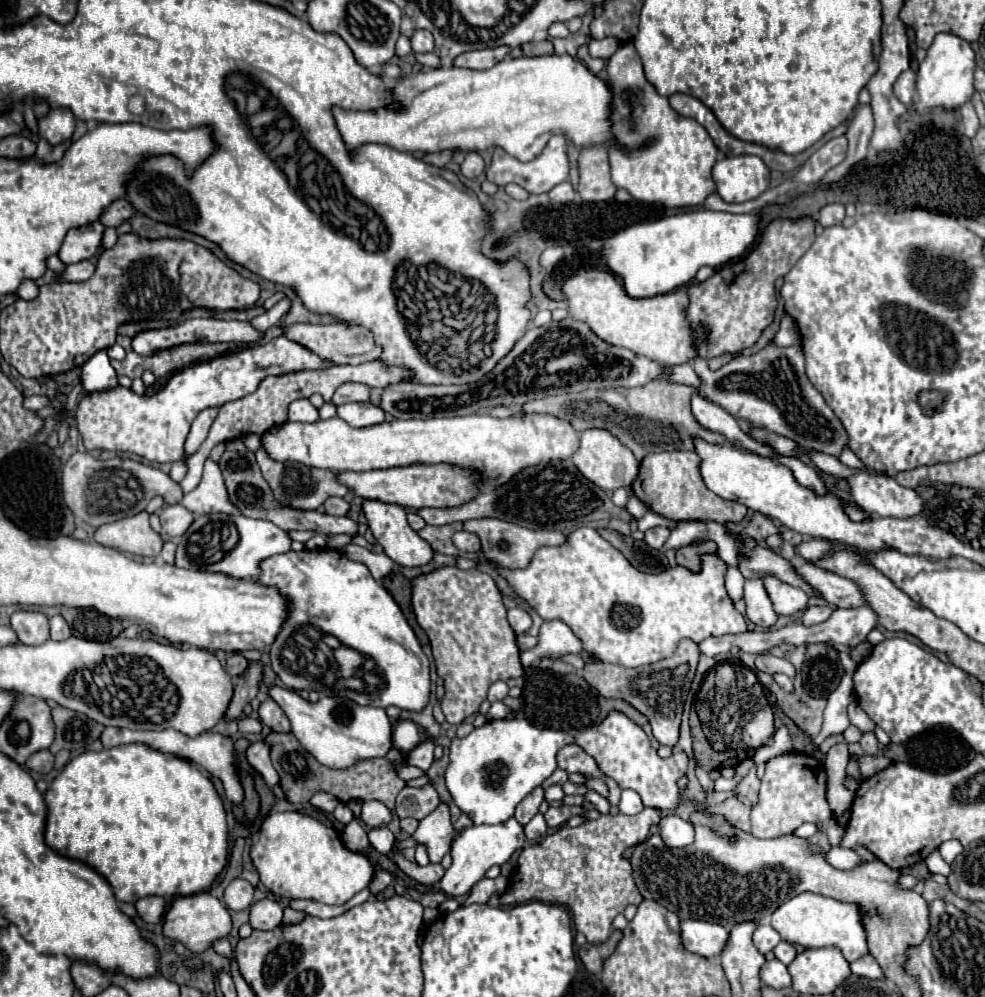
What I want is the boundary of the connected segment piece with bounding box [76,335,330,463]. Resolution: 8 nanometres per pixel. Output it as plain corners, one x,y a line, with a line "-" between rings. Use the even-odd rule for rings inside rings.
280,335
272,341
268,341
266,345
252,345
242,351
236,351
236,353
220,355
212,361
190,365
190,367
178,371
176,375
172,375
168,379
168,383
164,385
164,389
160,389
158,393
154,393
150,397
148,395
140,397
132,389
124,389
120,385
110,391
104,391
104,393
90,393
90,395
82,397
82,403
76,409
76,425
78,425
80,437
84,441
84,447
88,451
108,449
108,451
136,453
136,455
140,455
148,461
156,461
156,463
184,461
186,459
186,455
184,455
186,453
184,451
186,435
190,431
194,417
202,409
220,407
228,401
236,401
240,397
246,397
248,393
254,393
254,389
258,389
260,381
270,375
284,375
284,373
294,373
294,371
304,371
304,369
326,369
326,367
330,367
330,365
326,365
326,361
322,361
322,357
314,357
314,353
310,353
310,349
306,349
304,345
298,345
296,341
290,341
286,335

